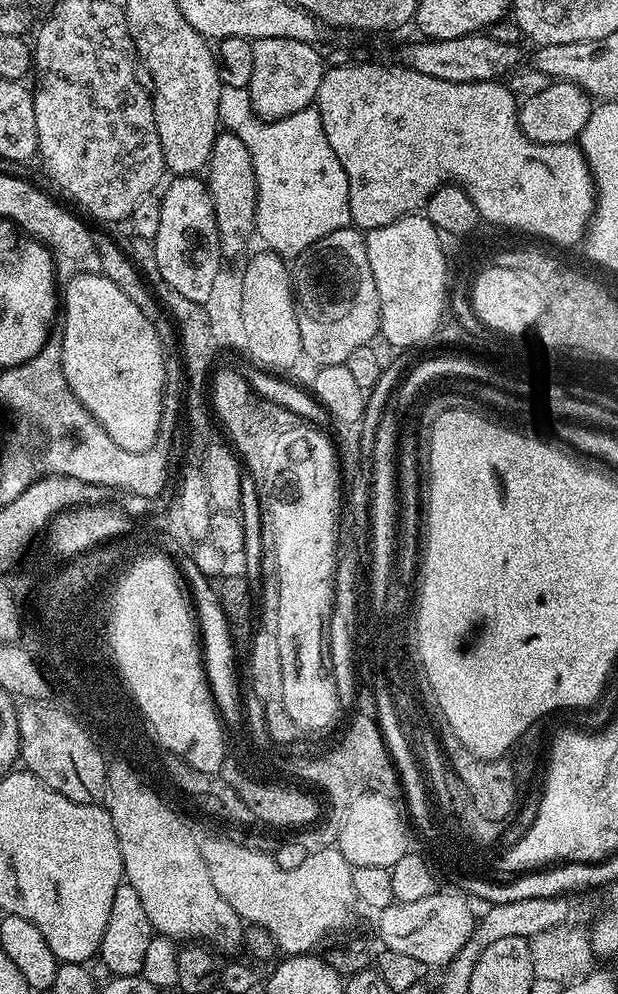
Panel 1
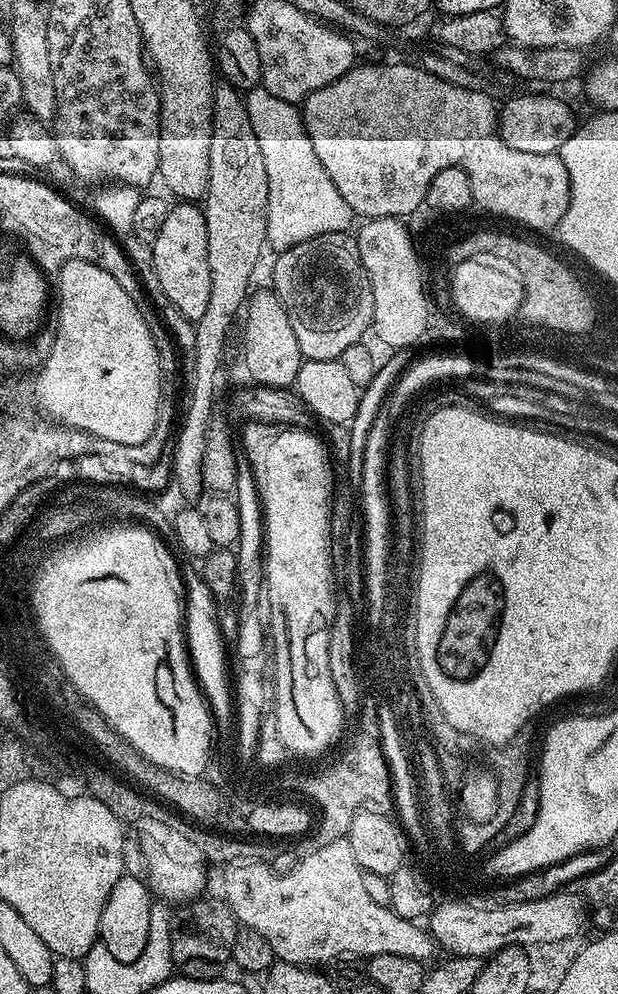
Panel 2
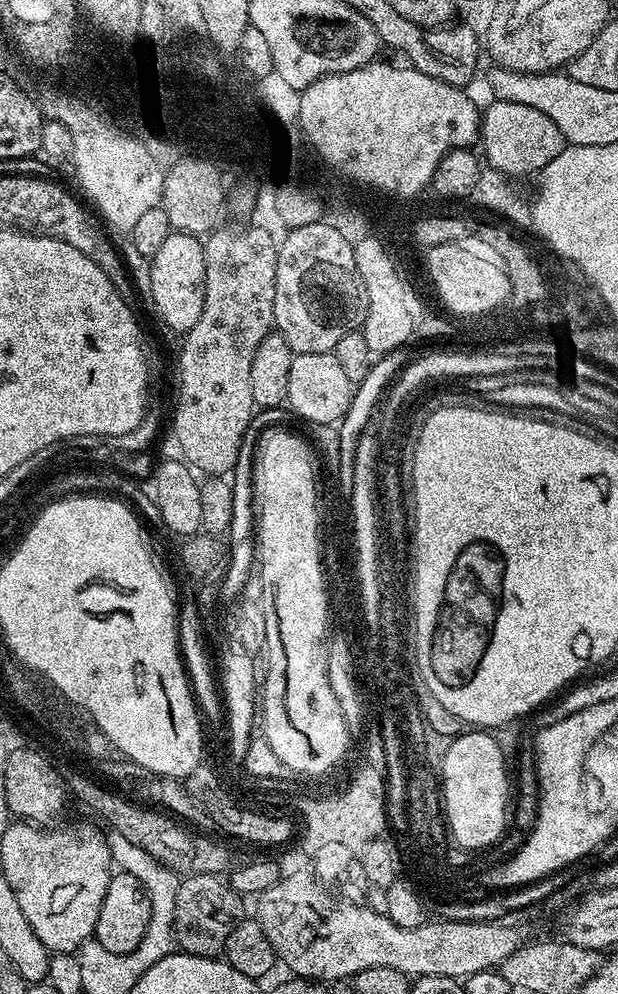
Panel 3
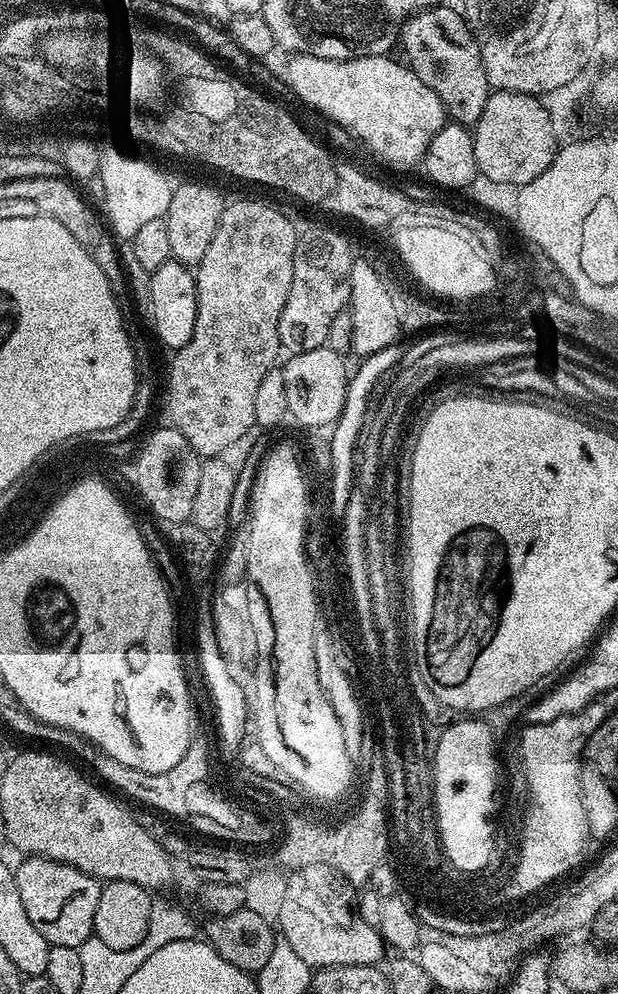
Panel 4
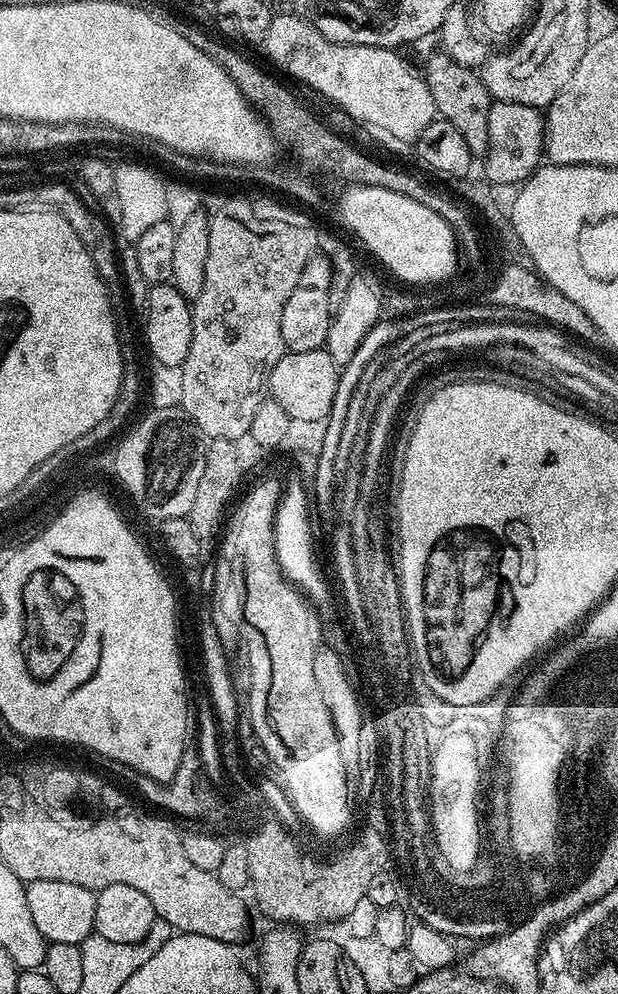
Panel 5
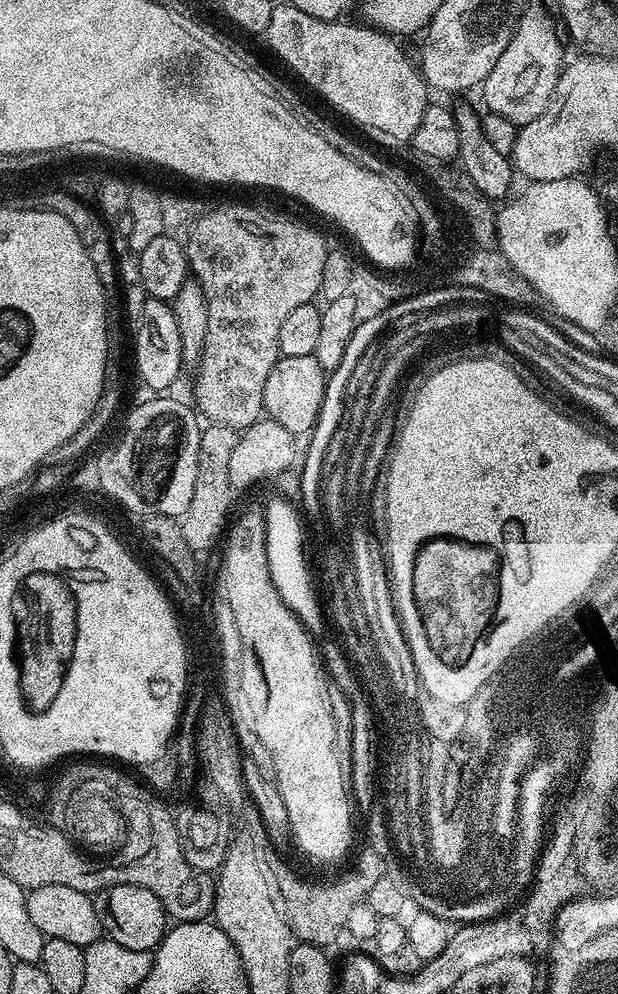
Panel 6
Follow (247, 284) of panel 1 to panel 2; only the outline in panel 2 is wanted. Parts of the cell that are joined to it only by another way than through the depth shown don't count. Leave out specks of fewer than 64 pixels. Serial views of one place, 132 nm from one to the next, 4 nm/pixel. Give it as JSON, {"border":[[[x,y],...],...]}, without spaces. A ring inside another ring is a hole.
{"border":[[[255,292],[251,293],[246,304],[248,317],[244,320],[244,368],[253,385],[291,389],[299,378],[302,363],[298,338],[294,338],[294,326],[290,326],[290,318],[275,292]]]}

